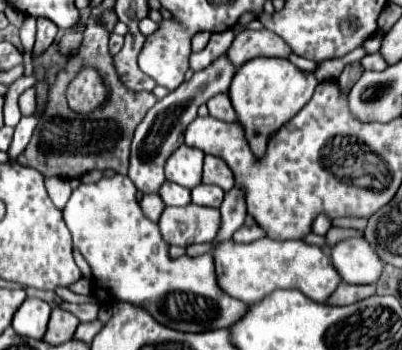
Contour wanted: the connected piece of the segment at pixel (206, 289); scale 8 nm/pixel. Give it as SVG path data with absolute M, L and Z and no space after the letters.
M115 175L113 179L99 179L97 183L89 183L89 185L81 183L71 193L71 199L63 209L63 219L71 231L73 247L81 251L81 255L87 259L87 263L93 269L95 295L101 301L105 301L105 293L107 293L111 299L115 297L119 301L141 305L161 325L169 325L171 329L187 331L187 333L229 329L231 325L235 325L235 321L241 321L241 317L247 315L249 305L239 299L233 299L219 287L211 253L205 253L199 257L183 255L179 259L171 259L167 255L169 245L161 239L159 227L143 215L137 203L137 189L131 183L131 179L123 175Z

